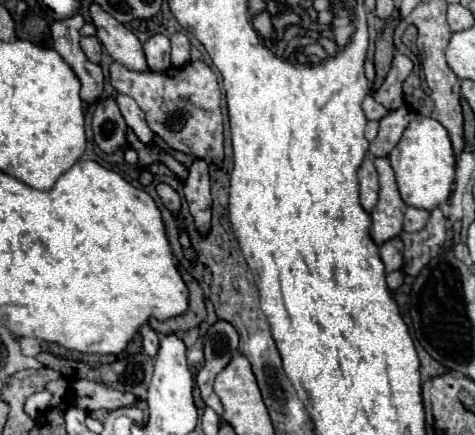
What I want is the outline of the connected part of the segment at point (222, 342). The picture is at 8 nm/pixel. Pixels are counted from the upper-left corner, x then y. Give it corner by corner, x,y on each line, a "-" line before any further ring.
217,321
205,335
205,365
197,373
197,387
201,389
201,397
207,407
223,415
223,405
219,397
213,393
213,381
217,373
229,363
239,345
239,335
235,327
227,321

